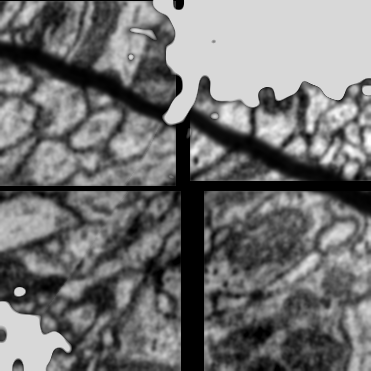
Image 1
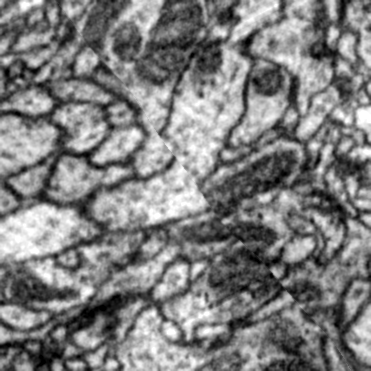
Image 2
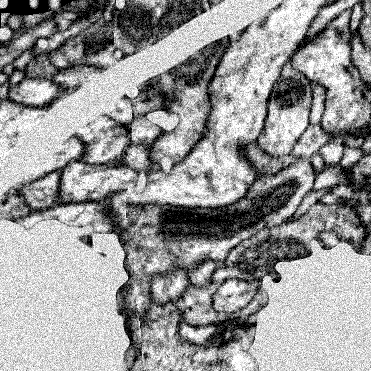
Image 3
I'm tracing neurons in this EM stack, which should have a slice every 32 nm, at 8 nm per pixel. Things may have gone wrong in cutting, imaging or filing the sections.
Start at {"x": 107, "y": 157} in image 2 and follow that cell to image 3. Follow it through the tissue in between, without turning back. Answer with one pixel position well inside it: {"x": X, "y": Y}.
{"x": 144, "y": 131}

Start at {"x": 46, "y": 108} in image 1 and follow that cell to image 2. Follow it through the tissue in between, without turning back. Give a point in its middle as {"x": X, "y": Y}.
{"x": 88, "y": 123}

